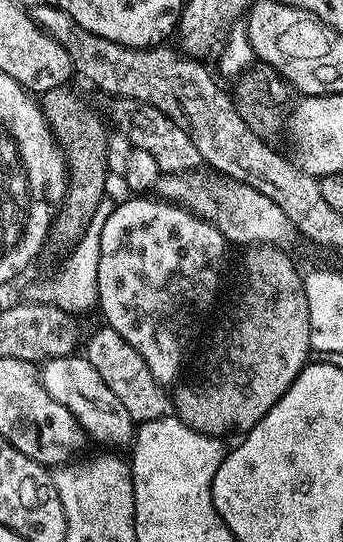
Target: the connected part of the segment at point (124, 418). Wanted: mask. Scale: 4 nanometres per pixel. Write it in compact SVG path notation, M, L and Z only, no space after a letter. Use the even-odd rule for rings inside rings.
M70 355L46 362L41 374L48 394L72 411L73 417L92 440L94 438L101 443L125 446L132 442L135 422L130 412L84 356Z

